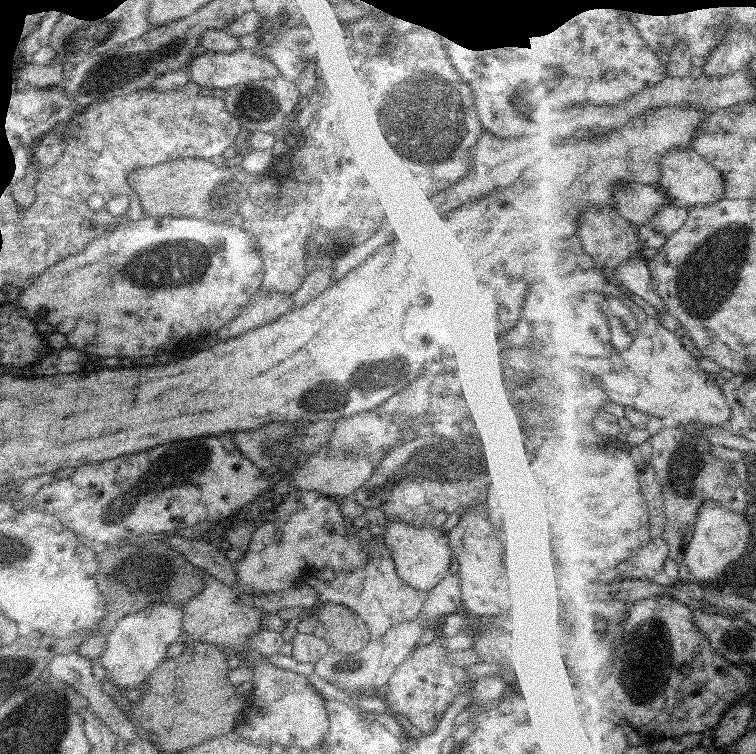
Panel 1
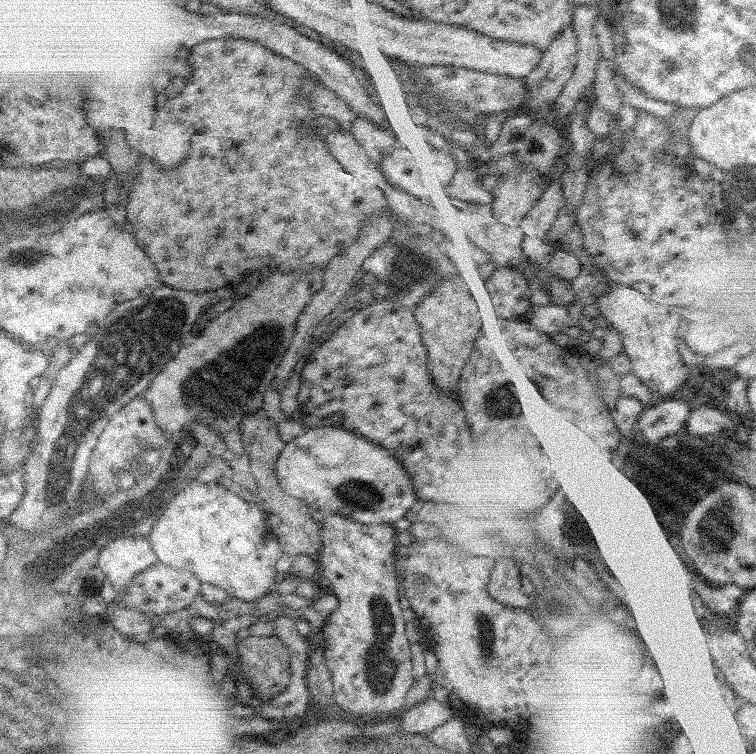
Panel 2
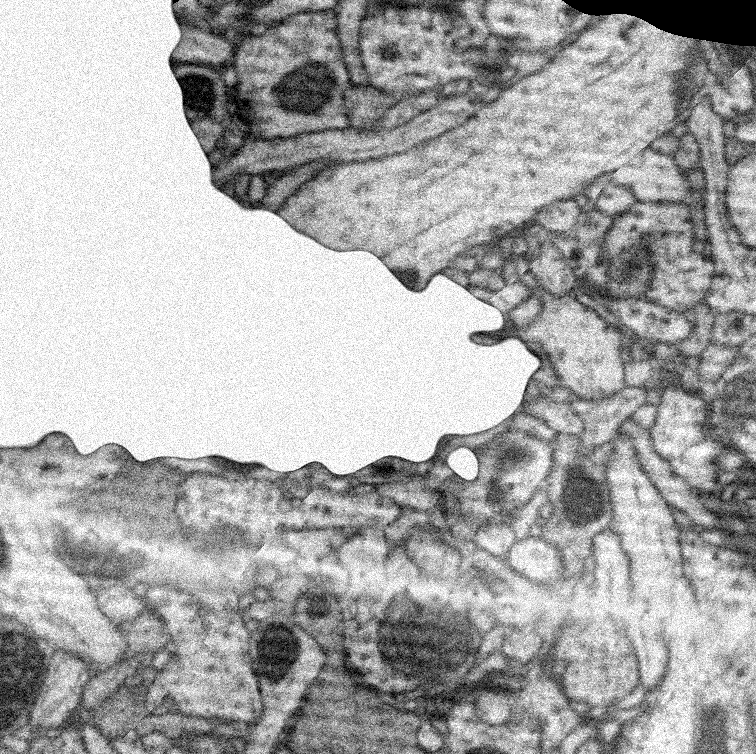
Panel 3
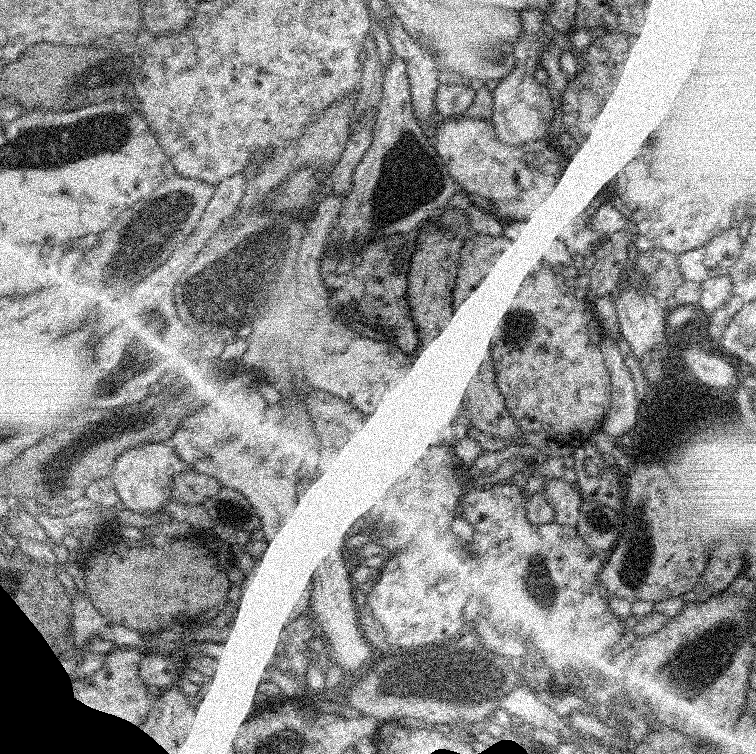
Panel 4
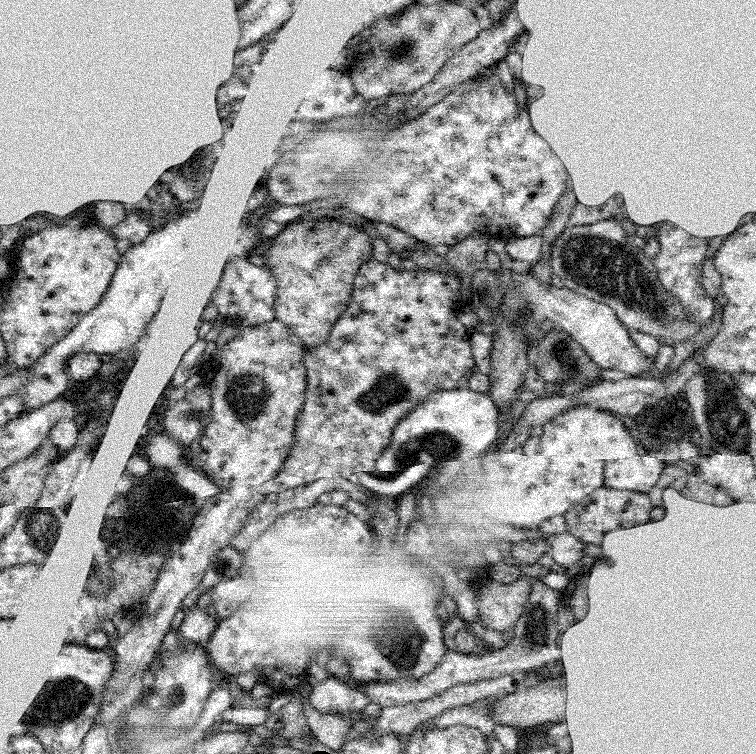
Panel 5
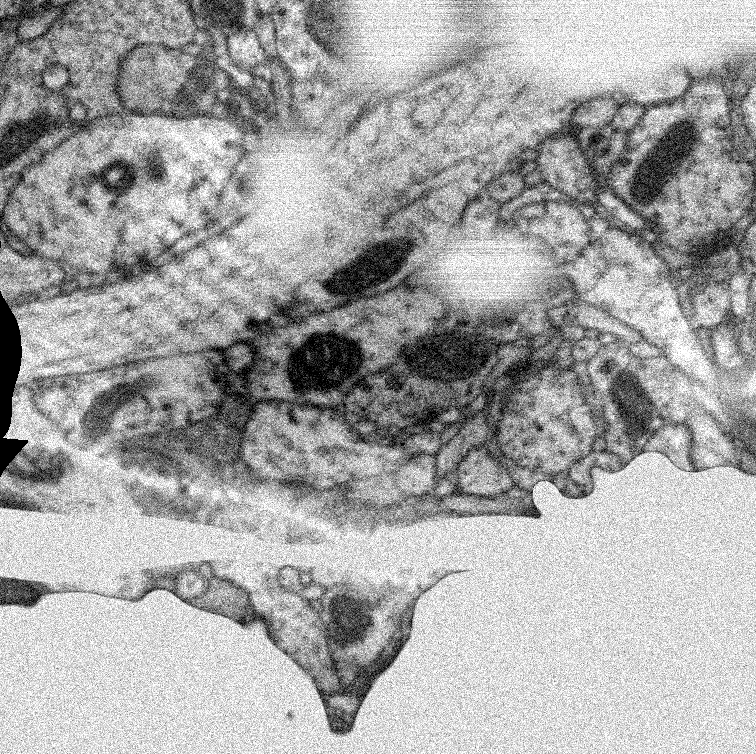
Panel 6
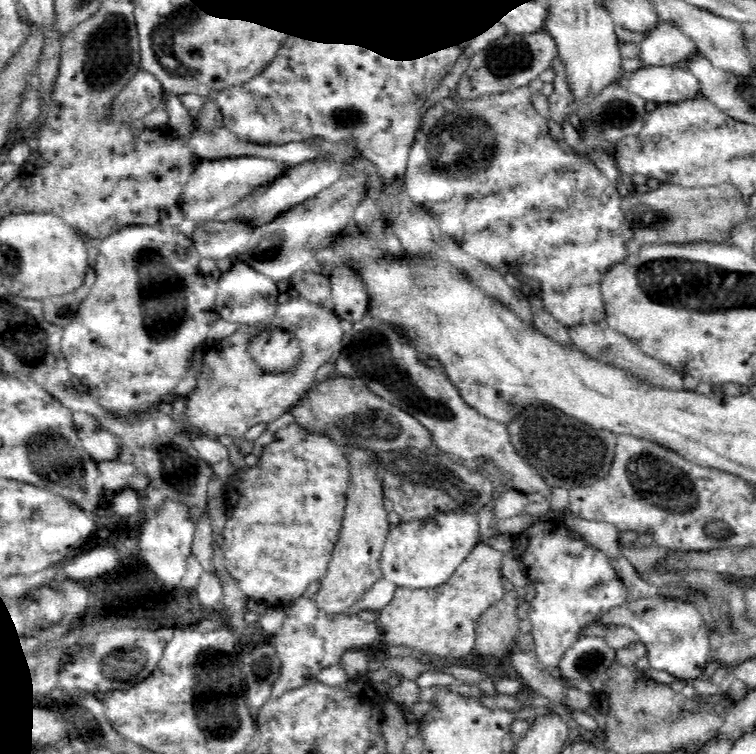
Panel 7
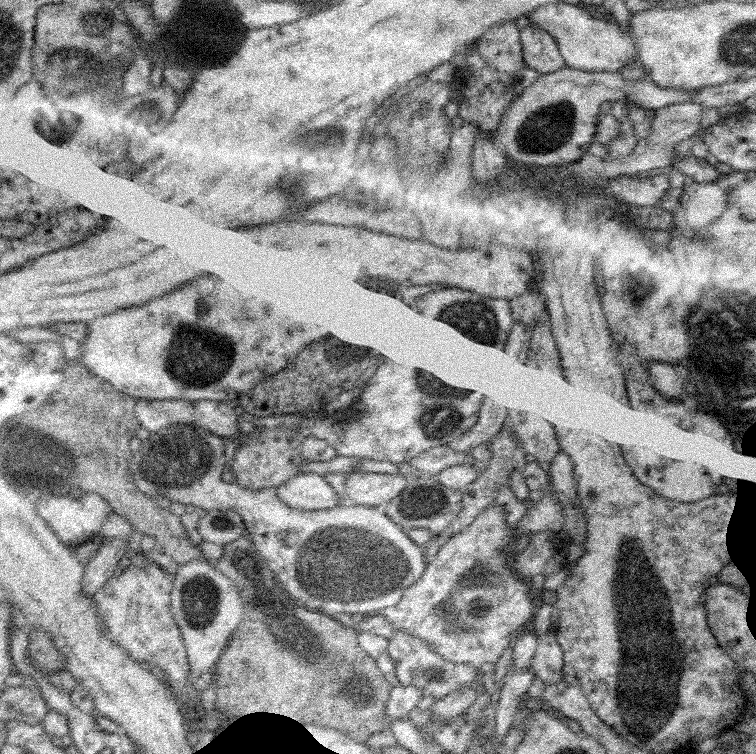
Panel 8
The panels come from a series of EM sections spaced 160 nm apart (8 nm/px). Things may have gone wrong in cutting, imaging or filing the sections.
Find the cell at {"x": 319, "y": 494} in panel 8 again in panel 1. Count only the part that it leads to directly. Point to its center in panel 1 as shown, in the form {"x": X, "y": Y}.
{"x": 422, "y": 557}

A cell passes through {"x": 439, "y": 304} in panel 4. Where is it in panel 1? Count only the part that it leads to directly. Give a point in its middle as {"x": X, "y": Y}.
{"x": 487, "y": 590}

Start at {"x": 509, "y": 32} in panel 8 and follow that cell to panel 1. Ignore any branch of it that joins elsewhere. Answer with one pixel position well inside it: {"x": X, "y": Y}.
{"x": 638, "y": 204}

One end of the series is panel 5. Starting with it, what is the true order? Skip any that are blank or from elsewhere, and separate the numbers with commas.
5, 2, 4, 7, 1, 6, 3, 8

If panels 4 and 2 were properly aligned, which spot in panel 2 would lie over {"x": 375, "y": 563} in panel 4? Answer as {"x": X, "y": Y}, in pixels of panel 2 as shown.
{"x": 319, "y": 627}

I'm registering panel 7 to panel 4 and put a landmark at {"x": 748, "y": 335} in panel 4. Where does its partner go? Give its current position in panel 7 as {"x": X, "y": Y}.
{"x": 71, "y": 527}

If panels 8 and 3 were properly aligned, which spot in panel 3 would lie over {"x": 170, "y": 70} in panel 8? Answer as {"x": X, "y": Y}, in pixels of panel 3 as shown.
{"x": 241, "y": 195}

